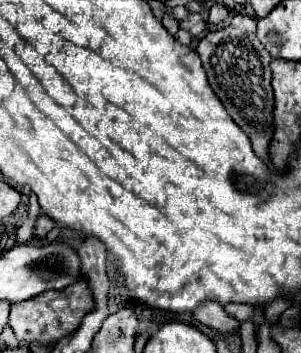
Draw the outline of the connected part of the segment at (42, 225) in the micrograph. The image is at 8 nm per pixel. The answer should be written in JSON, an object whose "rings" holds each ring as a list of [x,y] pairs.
{"rings":[[[40,215],[38,219],[36,219],[36,235],[34,237],[46,237],[48,235],[48,231],[52,231],[54,229],[54,221],[48,217],[48,215]]]}

